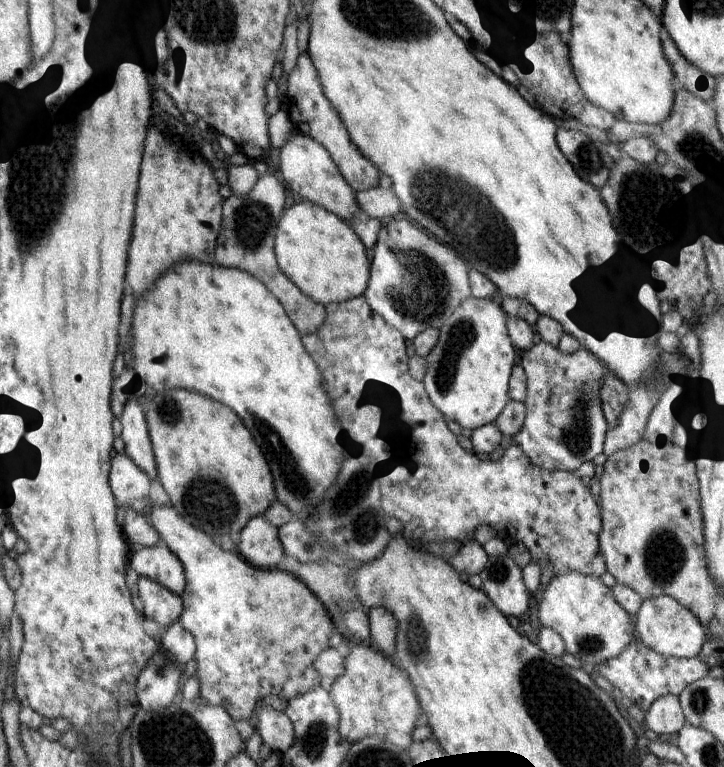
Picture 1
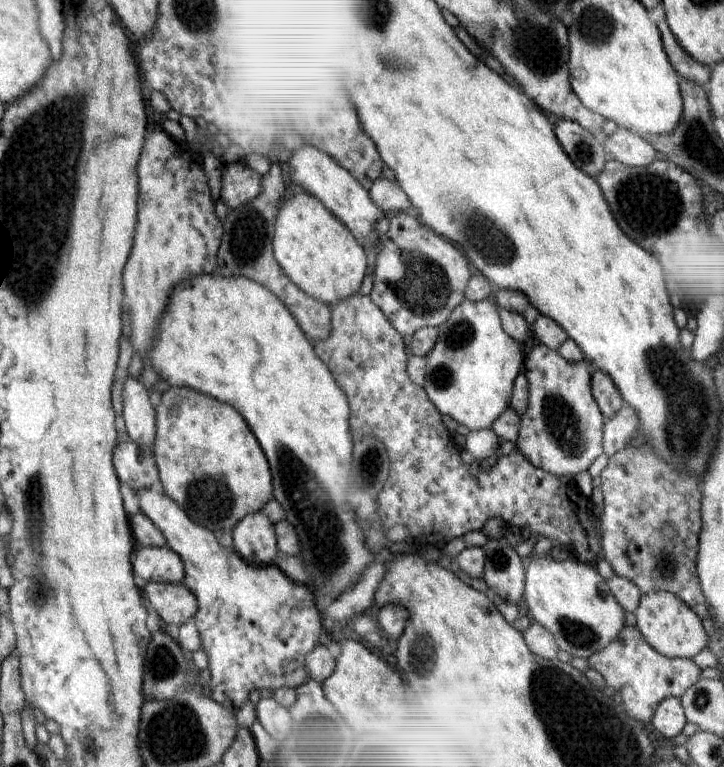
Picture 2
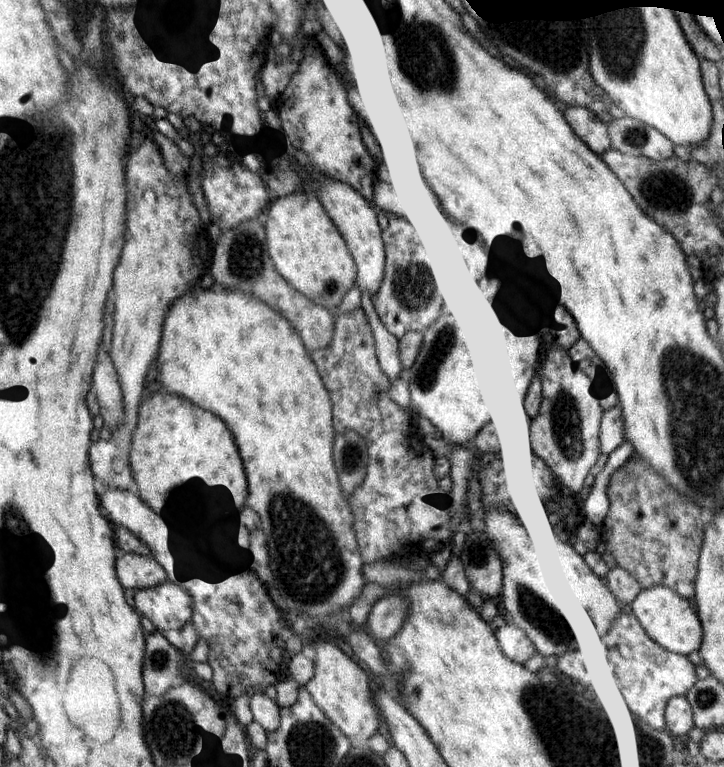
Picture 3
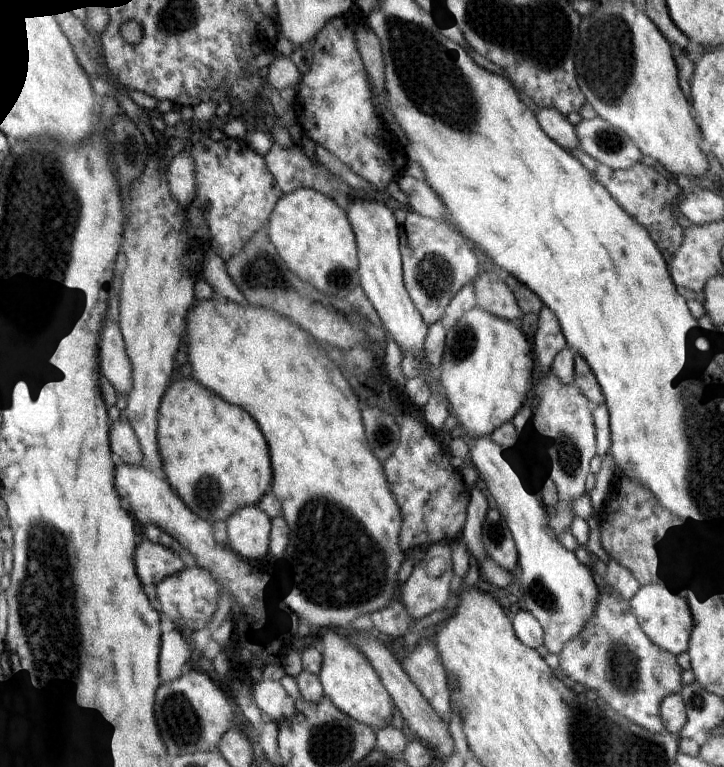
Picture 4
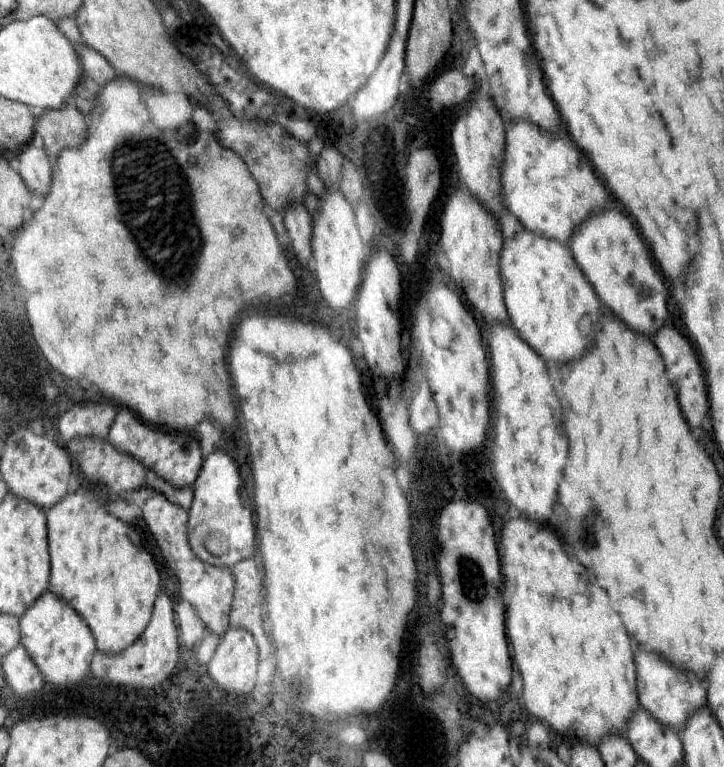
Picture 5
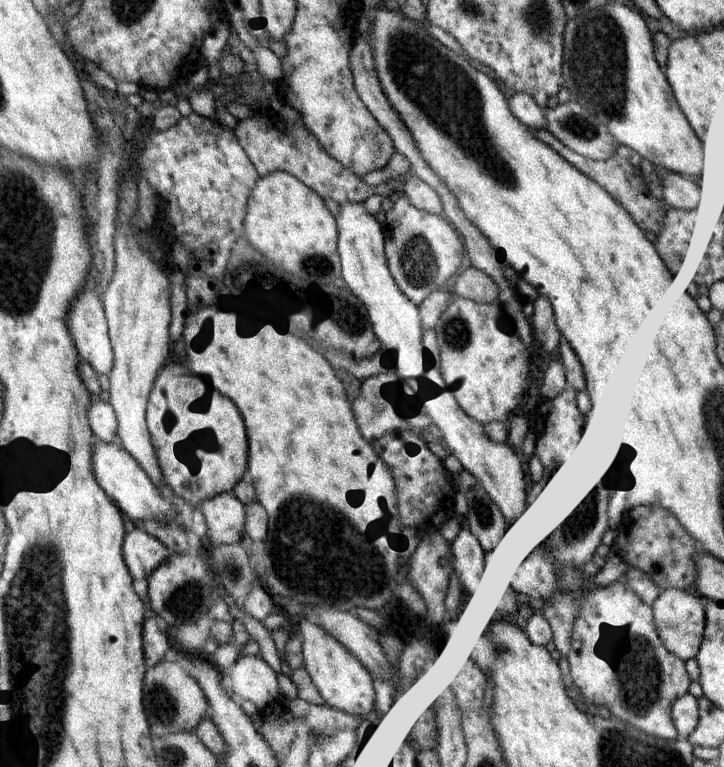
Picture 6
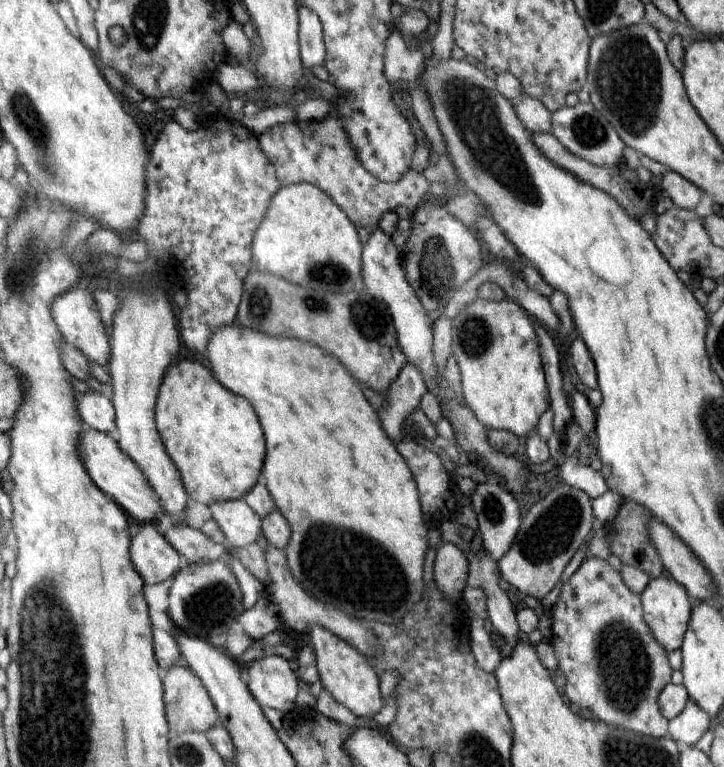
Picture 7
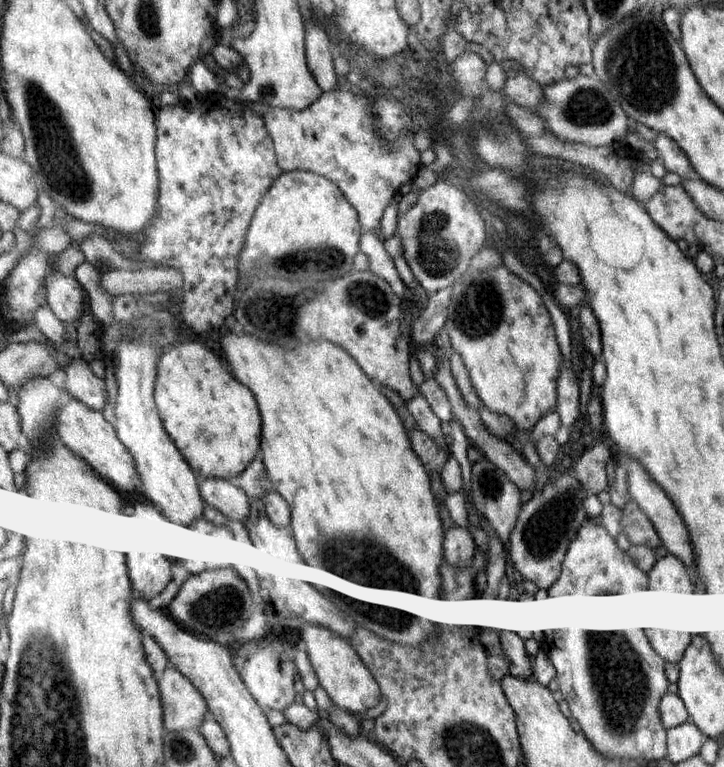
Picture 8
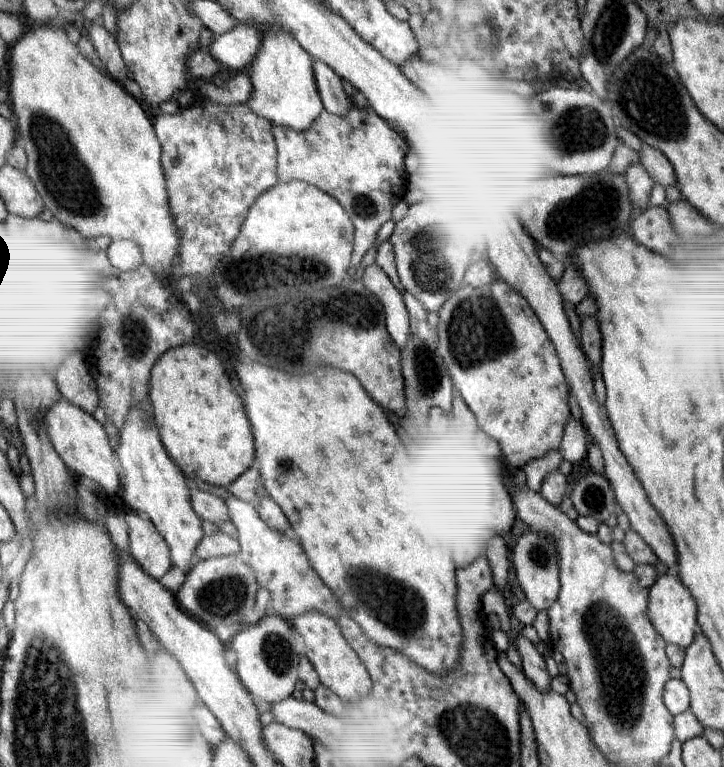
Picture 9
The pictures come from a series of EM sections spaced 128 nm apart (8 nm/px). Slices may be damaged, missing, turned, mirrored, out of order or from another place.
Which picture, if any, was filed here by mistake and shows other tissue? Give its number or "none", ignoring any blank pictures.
5

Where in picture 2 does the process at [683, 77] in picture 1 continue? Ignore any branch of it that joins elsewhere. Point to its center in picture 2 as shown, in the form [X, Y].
[693, 71]

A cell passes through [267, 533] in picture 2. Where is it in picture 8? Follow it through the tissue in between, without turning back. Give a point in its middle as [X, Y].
[234, 504]

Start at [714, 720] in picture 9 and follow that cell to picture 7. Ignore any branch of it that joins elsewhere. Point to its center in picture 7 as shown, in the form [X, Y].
[712, 653]

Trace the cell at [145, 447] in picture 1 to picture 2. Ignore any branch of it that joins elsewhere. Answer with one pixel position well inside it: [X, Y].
[141, 417]

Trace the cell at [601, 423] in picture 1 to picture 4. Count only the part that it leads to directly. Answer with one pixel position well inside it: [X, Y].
[564, 439]

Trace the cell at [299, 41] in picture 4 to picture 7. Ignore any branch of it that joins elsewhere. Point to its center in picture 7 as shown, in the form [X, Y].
[313, 35]

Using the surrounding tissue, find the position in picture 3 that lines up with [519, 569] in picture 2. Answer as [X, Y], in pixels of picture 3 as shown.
[502, 576]

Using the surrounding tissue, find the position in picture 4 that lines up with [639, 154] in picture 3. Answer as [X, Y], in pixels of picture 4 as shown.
[618, 162]

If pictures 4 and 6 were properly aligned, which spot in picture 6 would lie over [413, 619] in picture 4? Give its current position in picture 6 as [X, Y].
[401, 613]

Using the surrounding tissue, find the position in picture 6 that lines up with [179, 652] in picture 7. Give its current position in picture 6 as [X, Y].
[162, 643]

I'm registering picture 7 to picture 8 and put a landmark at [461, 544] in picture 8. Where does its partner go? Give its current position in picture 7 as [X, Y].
[459, 556]

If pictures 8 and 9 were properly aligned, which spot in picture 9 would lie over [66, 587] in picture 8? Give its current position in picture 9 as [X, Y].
[69, 567]

